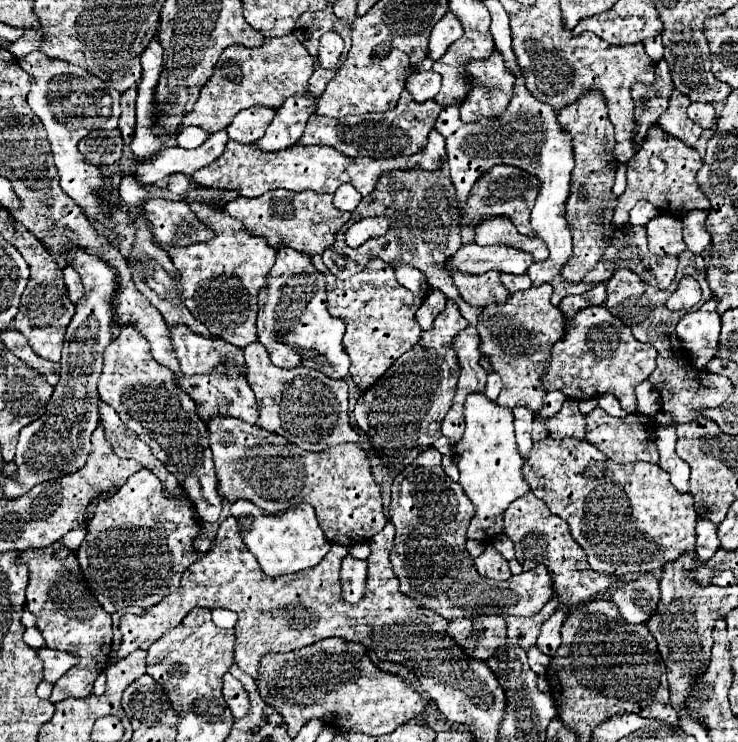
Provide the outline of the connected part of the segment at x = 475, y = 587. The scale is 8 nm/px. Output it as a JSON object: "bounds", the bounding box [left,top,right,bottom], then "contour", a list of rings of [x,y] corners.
{"bounds":[388,448,554,620],"contour":[[[428,448],[406,466],[392,484],[388,518],[396,528],[390,562],[400,580],[400,592],[418,604],[438,612],[448,620],[472,616],[534,616],[554,596],[554,584],[546,568],[526,570],[506,582],[482,578],[466,550],[466,528],[474,516],[474,506],[462,486],[450,480],[440,468],[440,452]]]}

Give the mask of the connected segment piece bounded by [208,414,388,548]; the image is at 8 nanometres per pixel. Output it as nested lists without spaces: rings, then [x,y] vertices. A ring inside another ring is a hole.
[[[218,414],[210,418],[208,430],[210,430],[210,448],[214,454],[214,466],[216,466],[216,476],[218,476],[218,494],[230,504],[234,504],[240,498],[246,498],[252,504],[266,510],[268,514],[278,514],[278,512],[288,510],[288,506],[294,506],[296,502],[308,502],[316,510],[324,536],[332,544],[342,544],[346,548],[368,542],[370,536],[376,536],[386,526],[388,520],[382,512],[380,488],[374,480],[366,450],[360,444],[340,444],[324,452],[306,452],[290,444],[284,436],[266,432],[258,426],[250,426],[238,418],[228,418],[228,416],[218,416]],[[254,444],[262,444],[262,456],[246,454],[246,448],[252,448]]]

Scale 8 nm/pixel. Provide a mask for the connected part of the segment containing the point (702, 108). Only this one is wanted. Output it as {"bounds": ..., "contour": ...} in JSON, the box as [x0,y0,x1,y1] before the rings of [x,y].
{"bounds":[688,102,716,130],"contour":[[[692,102],[690,108],[688,108],[688,116],[696,124],[700,124],[704,130],[714,128],[714,124],[716,124],[716,112],[714,112],[714,108],[710,104],[704,104],[704,102]]]}

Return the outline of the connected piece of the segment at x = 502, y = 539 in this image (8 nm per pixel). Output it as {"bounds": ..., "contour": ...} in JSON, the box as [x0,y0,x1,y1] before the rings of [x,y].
{"bounds":[494,534,514,560],"contour":[[[500,534],[500,536],[494,540],[494,548],[496,548],[506,560],[512,560],[512,558],[514,558],[514,546],[512,546],[512,542],[510,542],[504,534]]]}

